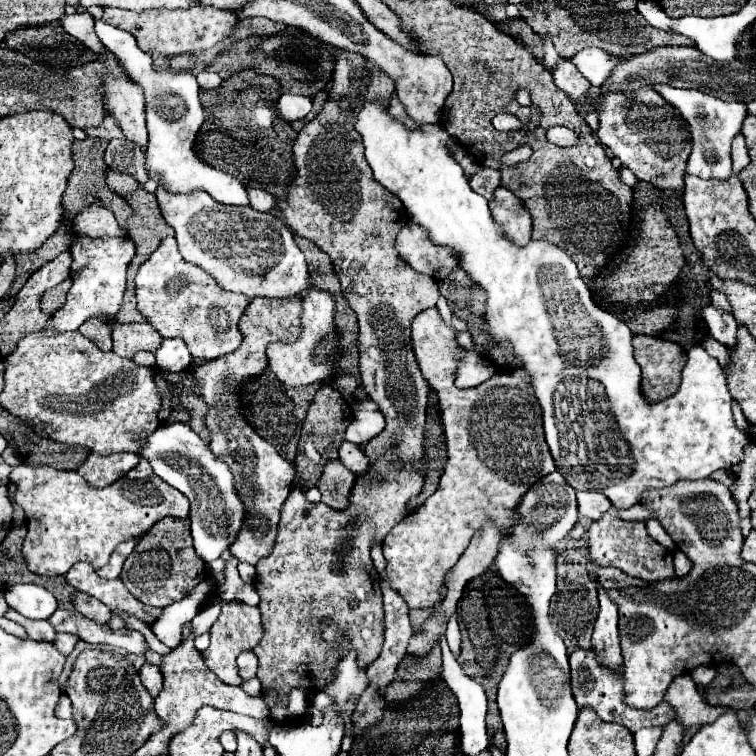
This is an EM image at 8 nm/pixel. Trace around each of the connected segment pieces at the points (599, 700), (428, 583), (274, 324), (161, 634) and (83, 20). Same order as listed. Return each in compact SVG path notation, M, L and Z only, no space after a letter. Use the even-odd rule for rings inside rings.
M576 648L570 654L570 686L574 700L578 708L592 708L602 720L606 722L618 722L626 726L632 734L638 732L640 728L652 728L652 726L666 726L670 720L676 718L674 708L668 702L660 702L658 706L650 710L636 710L624 704L624 676L616 670L606 668L604 664L598 662L596 652L592 648Z
M436 308L422 310L412 320L410 330L412 330L412 350L422 370L422 376L426 378L430 388L438 394L440 418L446 430L448 462L440 478L438 490L418 510L414 510L414 514L408 514L402 522L398 522L390 530L390 534L382 542L382 550L388 562L386 566L388 580L392 588L406 600L408 608L430 608L438 602L438 586L444 580L444 572L458 562L458 558L462 556L470 538L482 526L482 522L486 518L492 518L502 530L502 534L508 532L512 524L512 510L520 502L520 496L526 492L526 488L530 488L542 476L554 472L556 466L550 456L548 444L544 440L540 406L520 368L498 372L476 388L460 390L454 386L456 362L458 362L458 356L454 352L456 334L450 328L446 328L438 310Z
M254 298L246 308L246 316L240 320L240 332L244 334L244 342L232 354L210 360L202 366L194 368L194 376L198 378L198 394L210 406L206 416L206 426L212 432L210 450L222 462L226 462L234 476L234 486L242 502L246 504L246 520L242 528L230 544L230 554L240 562L258 564L258 560L266 558L278 534L280 508L292 490L292 480L296 476L294 466L284 460L272 444L262 440L242 418L240 404L236 398L236 390L248 378L258 376L266 366L266 346L274 340L294 340L298 336L298 314L302 310L300 298Z
M204 580L192 592L188 592L186 598L164 608L162 616L152 624L152 632L158 636L158 640L162 640L168 648L176 648L182 642L182 626L198 614L198 610L202 608L202 604L206 604L214 590L216 584L212 580Z
M88 12L64 16L64 18L60 18L60 24L62 24L62 28L64 28L70 36L74 36L74 38L80 40L82 44L86 44L90 50L100 52L102 58L106 58L106 60L112 60L110 52L106 52L104 46L102 46L102 42L98 40L98 36L96 36L96 32L94 32L94 18L92 18Z

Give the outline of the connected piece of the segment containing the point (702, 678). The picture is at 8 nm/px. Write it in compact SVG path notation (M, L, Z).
M699 666L690 672L692 679L697 686L707 686L715 678L716 670L710 666Z

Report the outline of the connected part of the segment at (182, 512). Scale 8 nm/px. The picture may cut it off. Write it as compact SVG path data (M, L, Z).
M140 460L122 480L106 488L90 488L74 470L30 464L14 466L10 482L16 486L14 500L24 510L28 526L24 558L32 572L44 576L64 576L80 560L100 568L120 542L142 536L166 516L188 516L188 498L154 476L148 460Z

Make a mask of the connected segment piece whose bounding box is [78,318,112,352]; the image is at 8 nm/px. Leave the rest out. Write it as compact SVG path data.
M94 318L94 320L86 320L80 328L80 334L84 334L86 338L90 338L100 350L112 350L112 338L110 338L110 330L104 324L104 320Z

